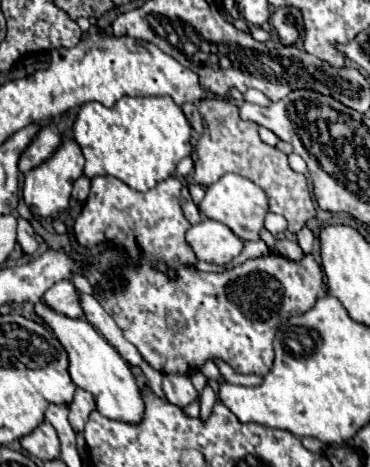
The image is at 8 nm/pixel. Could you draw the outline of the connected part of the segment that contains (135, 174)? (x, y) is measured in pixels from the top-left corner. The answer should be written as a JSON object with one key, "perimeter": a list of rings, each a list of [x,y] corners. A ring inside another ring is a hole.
{"perimeter":[[[122,97],[114,107],[84,103],[72,131],[86,159],[84,175],[88,179],[112,175],[136,191],[148,191],[174,175],[178,161],[192,153],[192,127],[170,97]]]}

